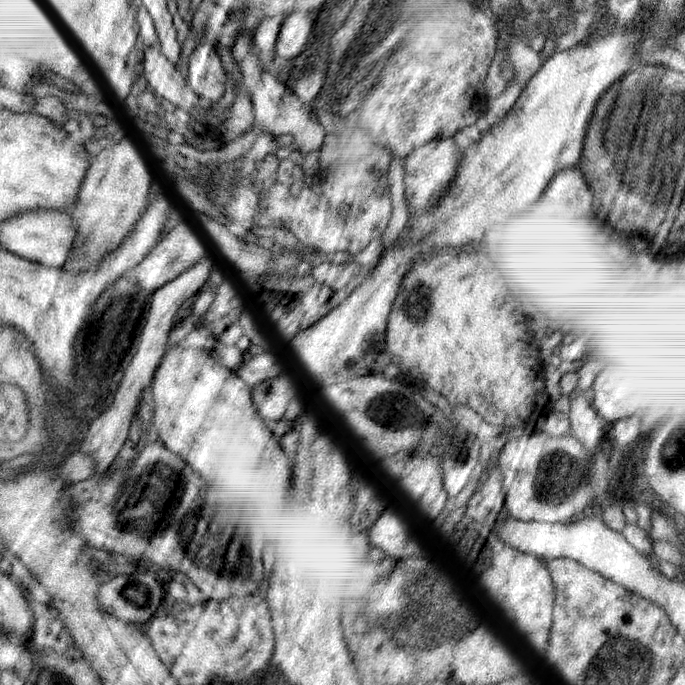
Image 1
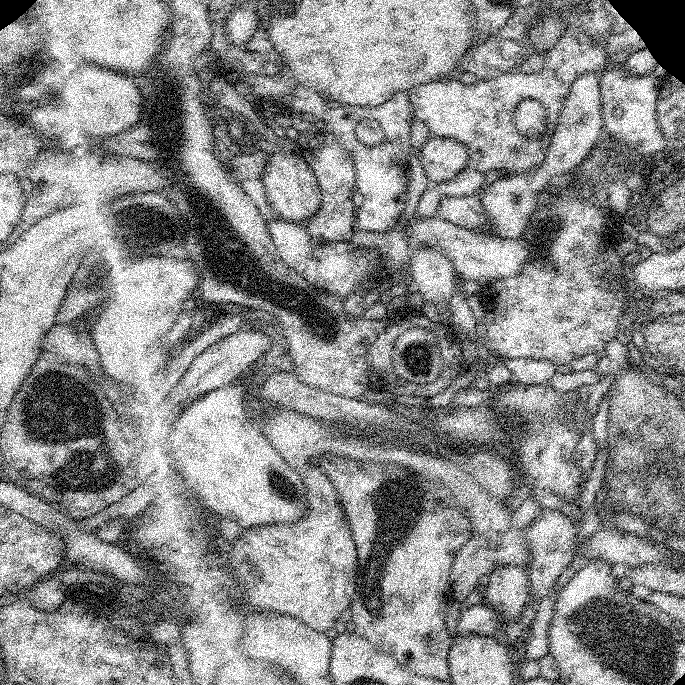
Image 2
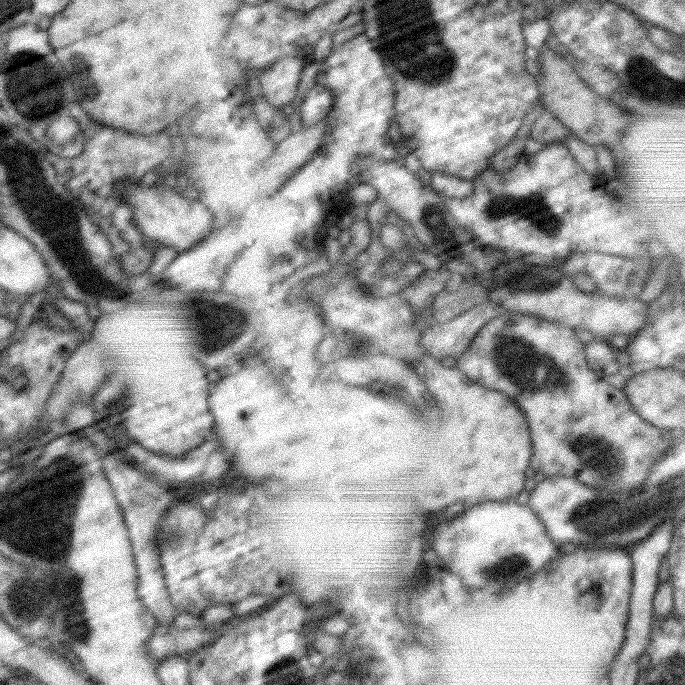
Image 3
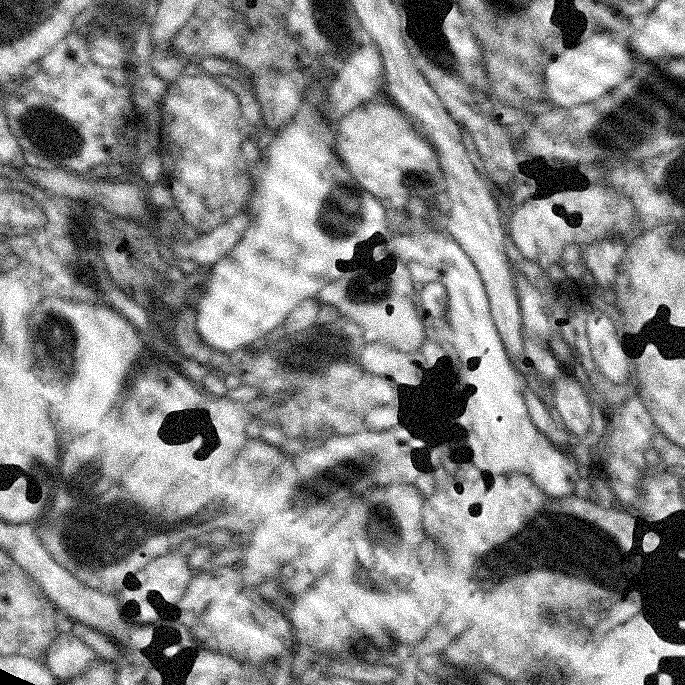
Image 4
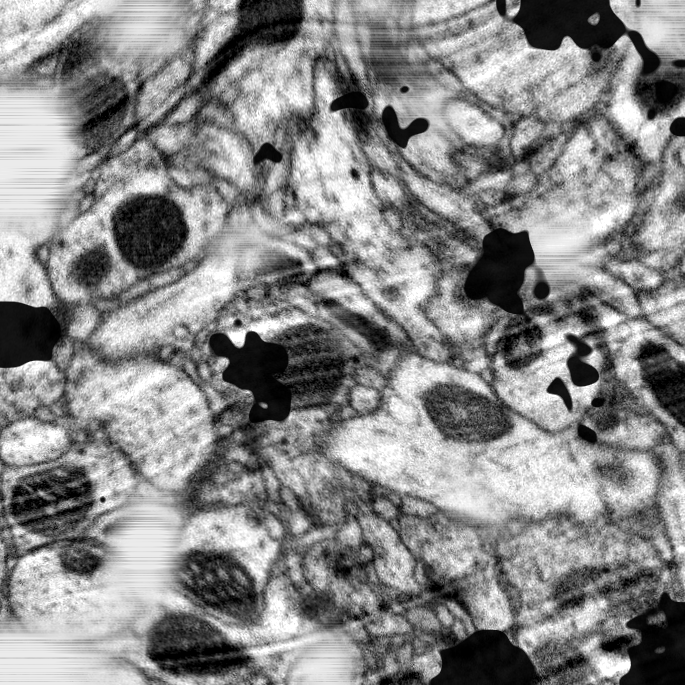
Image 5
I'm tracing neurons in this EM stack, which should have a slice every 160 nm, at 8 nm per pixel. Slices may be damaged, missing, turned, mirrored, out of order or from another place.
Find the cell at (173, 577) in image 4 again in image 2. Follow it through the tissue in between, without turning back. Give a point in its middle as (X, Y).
(479, 667)

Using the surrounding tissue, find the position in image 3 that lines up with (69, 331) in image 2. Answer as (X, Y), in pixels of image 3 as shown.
(130, 471)

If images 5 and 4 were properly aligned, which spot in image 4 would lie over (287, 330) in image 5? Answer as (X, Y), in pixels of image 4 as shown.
(339, 378)

